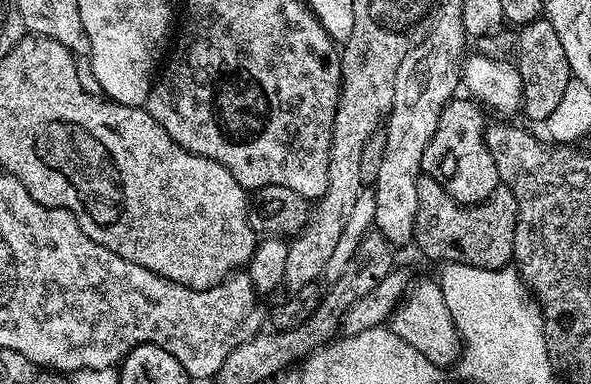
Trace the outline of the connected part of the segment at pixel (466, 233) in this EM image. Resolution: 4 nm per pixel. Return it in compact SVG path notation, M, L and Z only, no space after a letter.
M422 173L417 178L415 193L419 193L419 207L415 209L413 243L427 258L496 271L514 262L517 202L509 187L499 186L482 203L466 205L449 196L438 179Z

